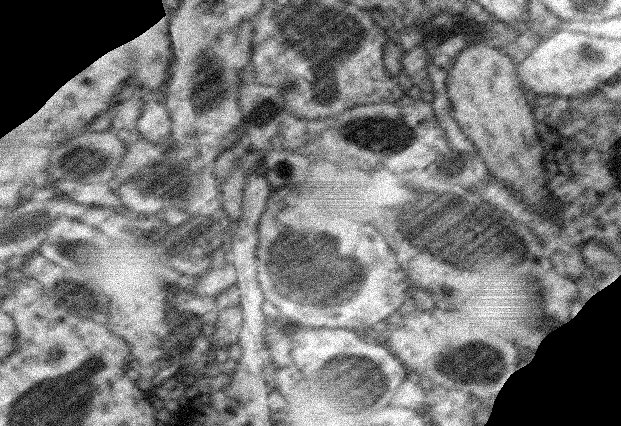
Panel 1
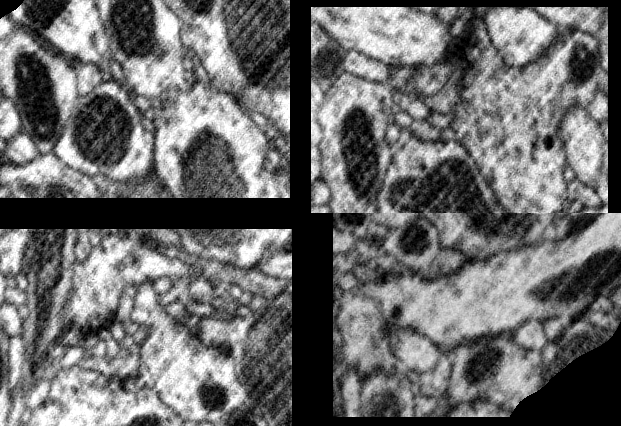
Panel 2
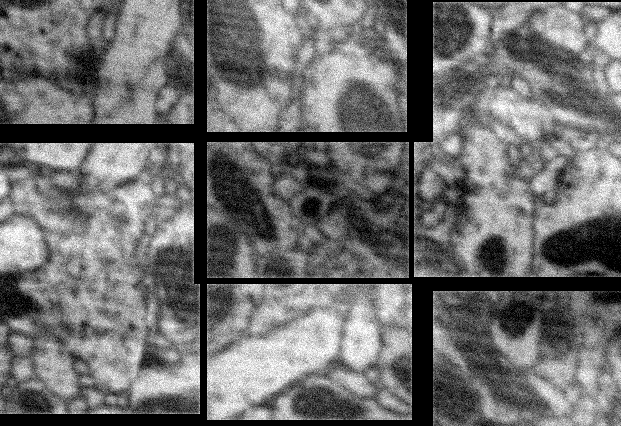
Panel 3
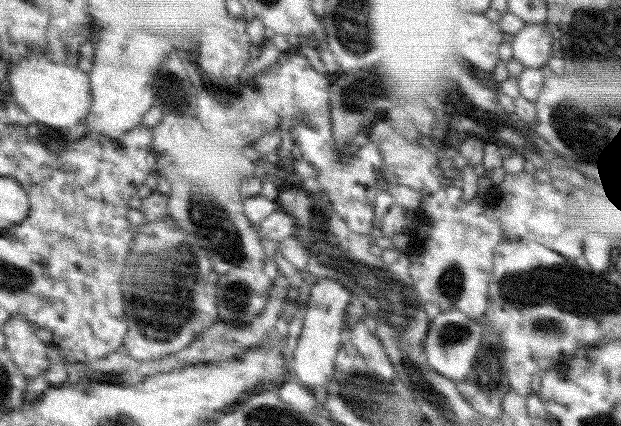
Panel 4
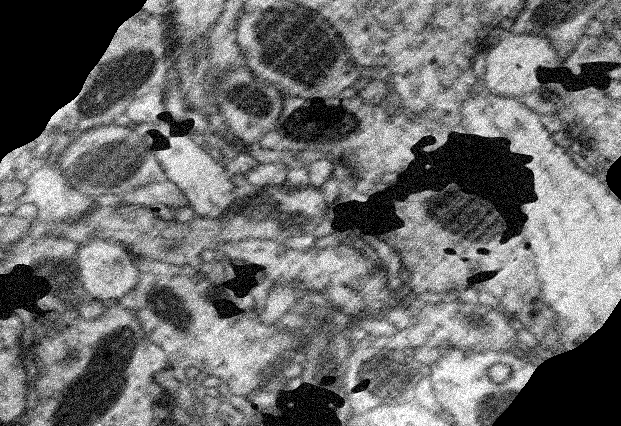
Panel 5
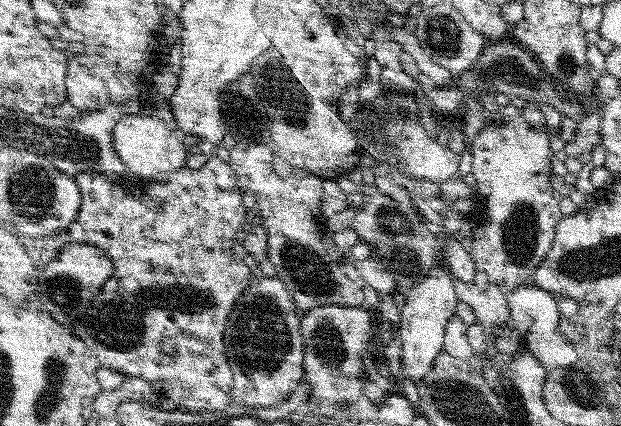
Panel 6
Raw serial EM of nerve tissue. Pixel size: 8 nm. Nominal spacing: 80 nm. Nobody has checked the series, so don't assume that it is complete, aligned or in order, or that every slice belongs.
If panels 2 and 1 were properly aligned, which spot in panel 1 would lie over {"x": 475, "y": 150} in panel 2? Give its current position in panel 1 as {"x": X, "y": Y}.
{"x": 374, "y": 17}

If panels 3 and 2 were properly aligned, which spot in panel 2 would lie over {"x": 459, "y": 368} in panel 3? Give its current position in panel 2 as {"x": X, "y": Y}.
{"x": 354, "y": 404}

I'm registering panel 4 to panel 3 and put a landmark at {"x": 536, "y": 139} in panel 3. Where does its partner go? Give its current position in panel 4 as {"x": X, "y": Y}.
{"x": 444, "y": 148}

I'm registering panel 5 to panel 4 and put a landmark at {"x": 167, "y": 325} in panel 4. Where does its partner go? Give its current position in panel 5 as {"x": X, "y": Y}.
{"x": 268, "y": 34}

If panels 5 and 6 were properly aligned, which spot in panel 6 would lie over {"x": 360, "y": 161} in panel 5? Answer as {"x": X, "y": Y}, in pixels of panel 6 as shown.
{"x": 312, "y": 211}

